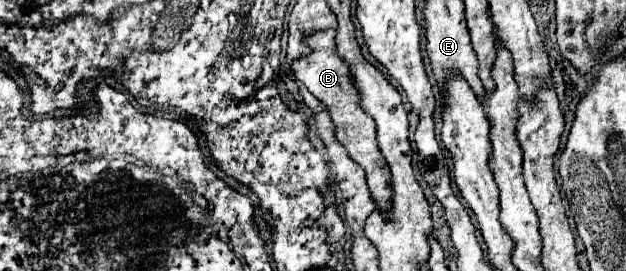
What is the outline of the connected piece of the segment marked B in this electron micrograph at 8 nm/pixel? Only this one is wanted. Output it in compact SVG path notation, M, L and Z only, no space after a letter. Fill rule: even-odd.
M318 32L318 36L310 36L310 44L314 44L314 52L312 56L306 56L306 60L298 60L298 64L294 64L294 78L304 84L328 108L336 128L336 138L342 142L342 146L346 146L350 158L354 158L366 170L372 198L386 216L392 208L390 196L394 194L390 186L390 168L376 142L374 118L368 116L360 106L360 94L350 76L350 64L336 56L336 32Z

